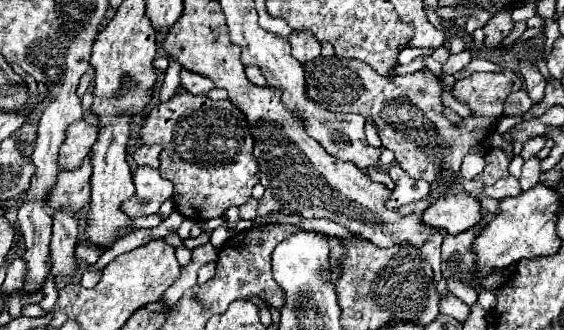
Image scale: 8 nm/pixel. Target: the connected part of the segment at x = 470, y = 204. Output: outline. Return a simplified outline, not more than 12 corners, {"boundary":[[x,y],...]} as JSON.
{"boundary":[[446,194],[422,212],[422,222],[460,234],[480,222],[480,202]]}

